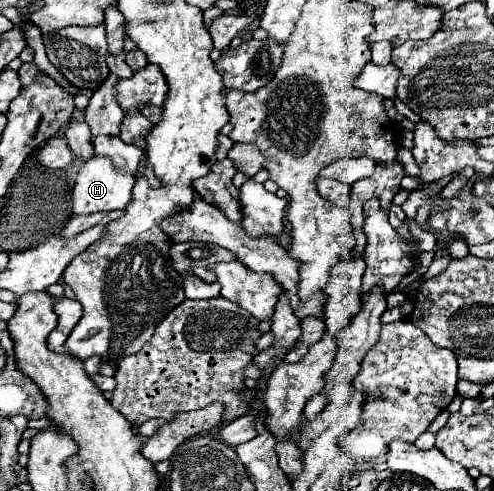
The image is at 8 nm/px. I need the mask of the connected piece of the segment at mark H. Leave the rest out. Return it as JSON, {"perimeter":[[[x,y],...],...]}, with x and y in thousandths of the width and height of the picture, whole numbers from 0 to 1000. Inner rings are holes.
{"perimeter":[[[190,318],[186,326],[170,330],[170,338],[158,350],[154,375],[150,375],[150,436],[186,436],[186,432],[219,432],[251,424],[267,407],[267,379],[271,358],[235,342],[227,326],[215,318]]]}

